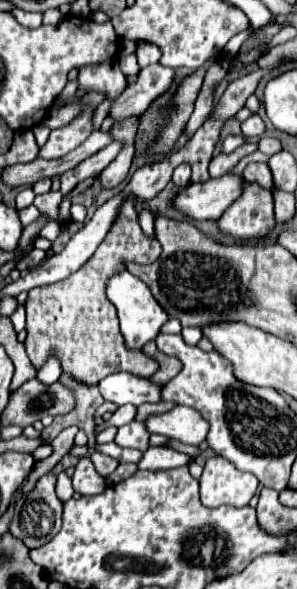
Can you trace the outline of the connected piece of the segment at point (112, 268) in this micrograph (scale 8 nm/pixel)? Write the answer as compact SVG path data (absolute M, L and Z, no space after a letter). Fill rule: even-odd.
M127 202L123 208L125 212L119 214L117 222L109 230L101 246L95 250L93 258L89 258L89 262L81 266L81 270L77 270L75 274L71 274L61 282L29 290L29 298L25 302L27 308L25 348L29 360L47 360L49 356L57 356L61 360L63 372L77 378L77 382L85 386L97 386L101 378L113 372L129 372L135 376L149 378L157 370L157 362L143 356L143 352L125 350L125 342L119 330L117 308L109 302L105 294L109 278L123 272L127 262L153 264L161 254L161 244L143 234L133 202ZM43 344L47 344L47 352L43 352L45 350Z

